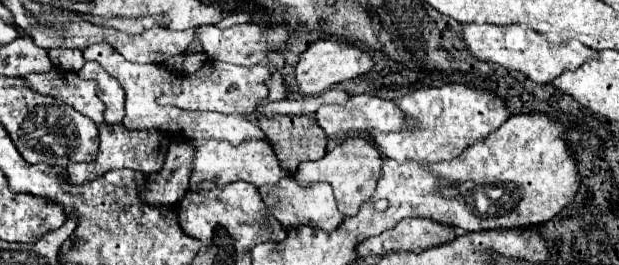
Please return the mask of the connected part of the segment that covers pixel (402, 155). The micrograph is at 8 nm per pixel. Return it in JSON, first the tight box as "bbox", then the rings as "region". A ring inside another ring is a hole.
{"bbox":[369,85,509,163],"region":[[[467,85],[421,87],[407,93],[405,97],[395,99],[395,105],[403,111],[403,115],[407,115],[407,127],[395,133],[371,131],[369,137],[381,149],[381,153],[399,163],[403,163],[405,159],[415,159],[421,163],[453,159],[467,145],[477,143],[509,119],[509,111],[503,107],[503,101],[499,97]]]}

